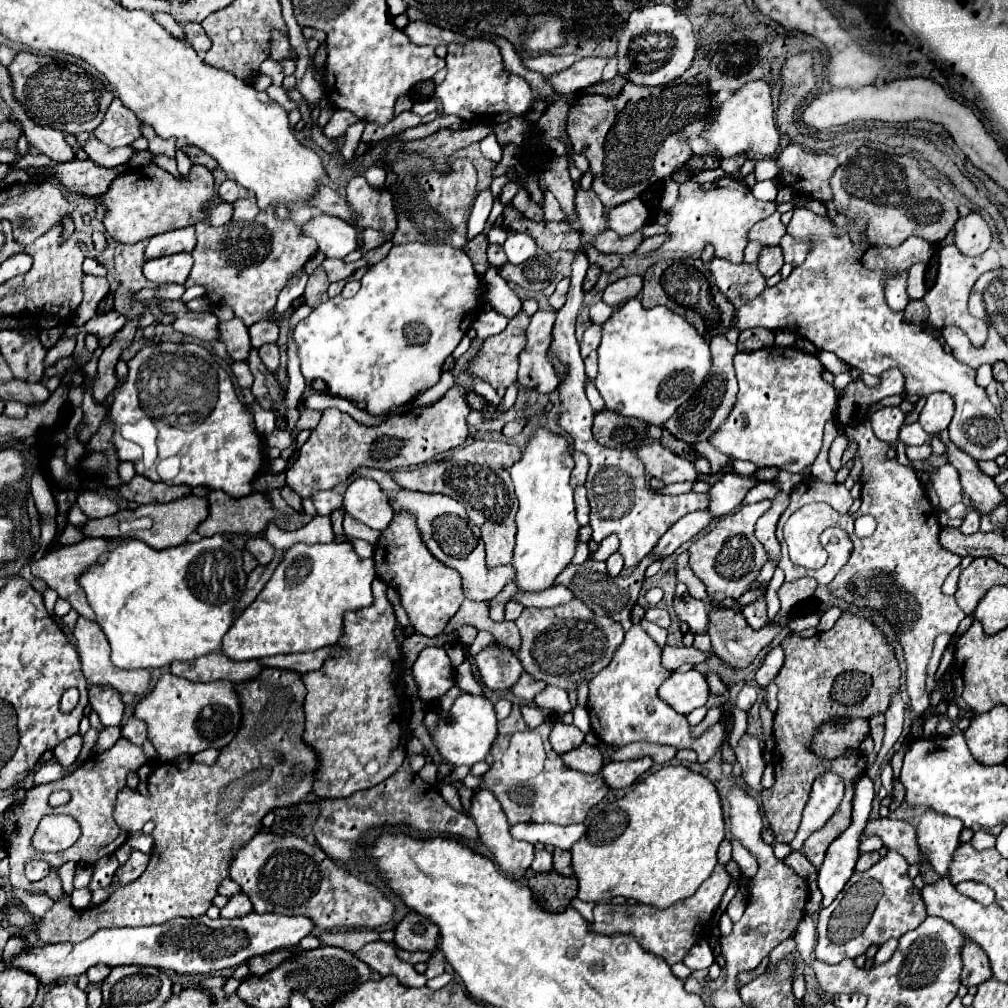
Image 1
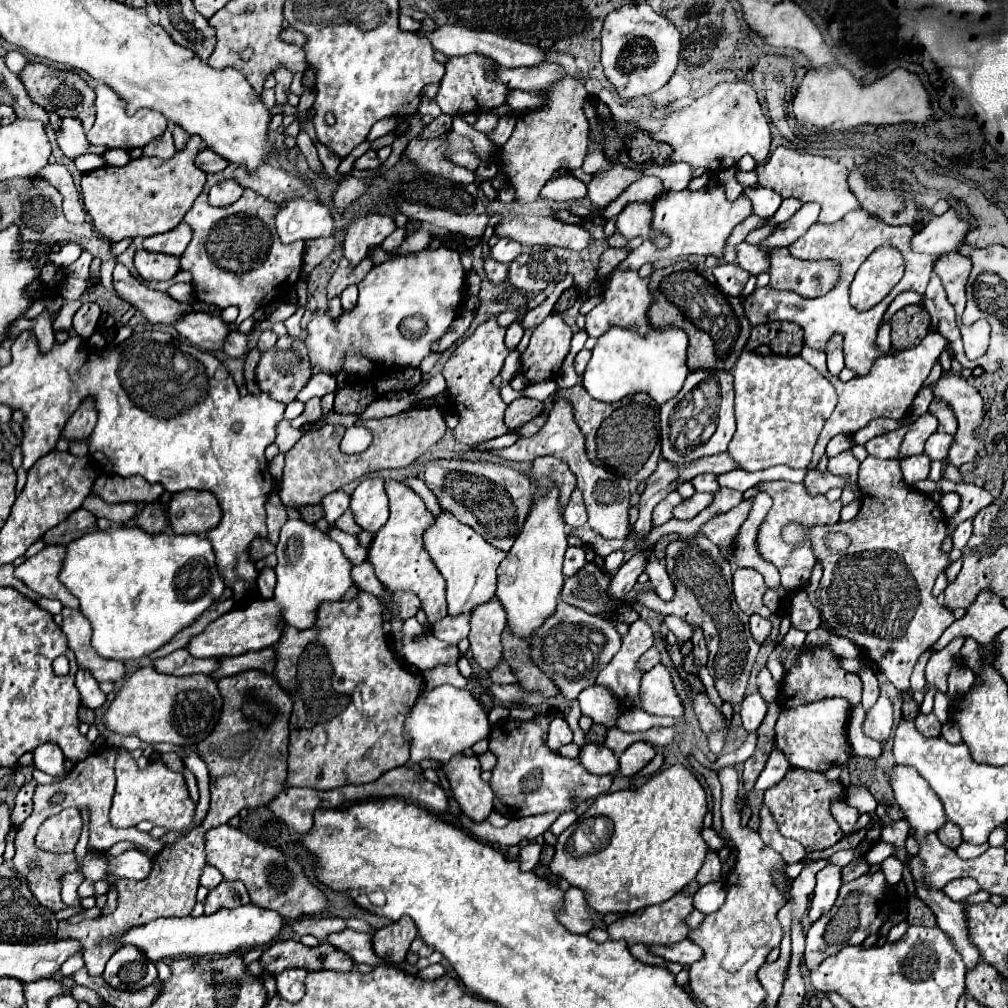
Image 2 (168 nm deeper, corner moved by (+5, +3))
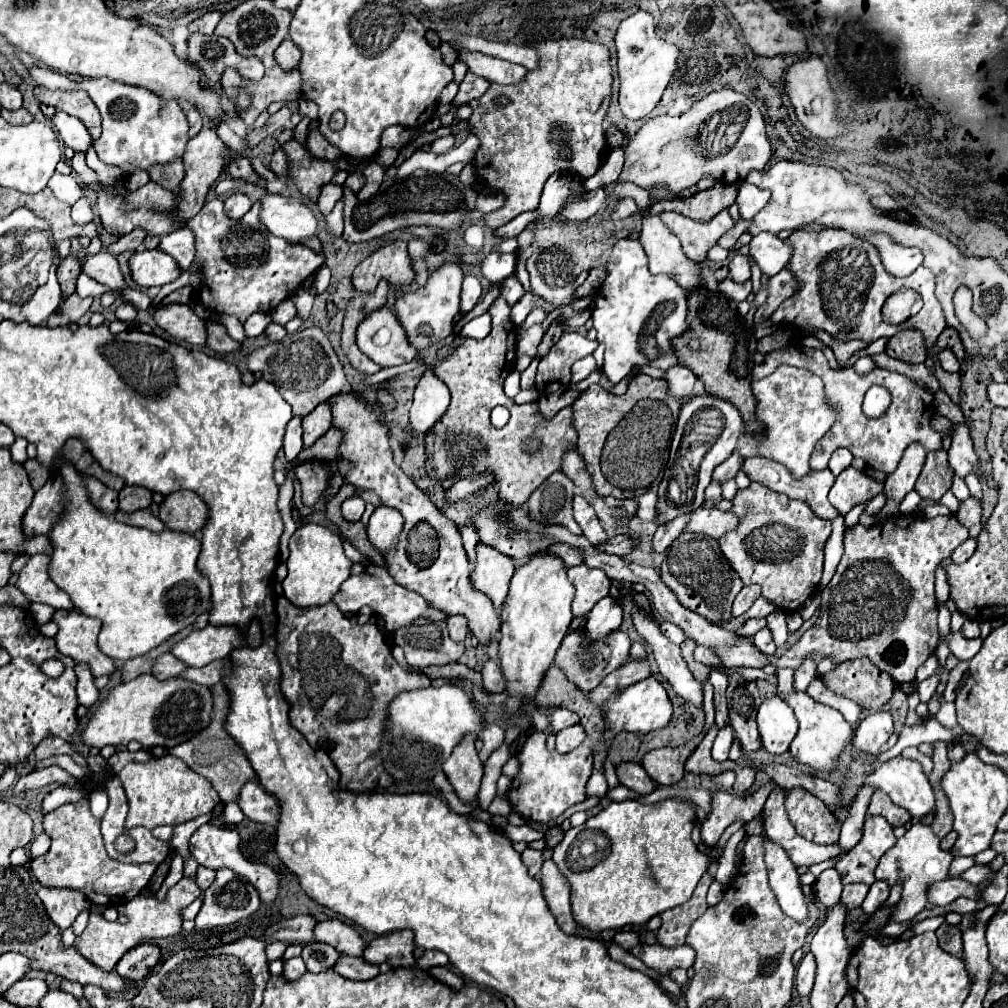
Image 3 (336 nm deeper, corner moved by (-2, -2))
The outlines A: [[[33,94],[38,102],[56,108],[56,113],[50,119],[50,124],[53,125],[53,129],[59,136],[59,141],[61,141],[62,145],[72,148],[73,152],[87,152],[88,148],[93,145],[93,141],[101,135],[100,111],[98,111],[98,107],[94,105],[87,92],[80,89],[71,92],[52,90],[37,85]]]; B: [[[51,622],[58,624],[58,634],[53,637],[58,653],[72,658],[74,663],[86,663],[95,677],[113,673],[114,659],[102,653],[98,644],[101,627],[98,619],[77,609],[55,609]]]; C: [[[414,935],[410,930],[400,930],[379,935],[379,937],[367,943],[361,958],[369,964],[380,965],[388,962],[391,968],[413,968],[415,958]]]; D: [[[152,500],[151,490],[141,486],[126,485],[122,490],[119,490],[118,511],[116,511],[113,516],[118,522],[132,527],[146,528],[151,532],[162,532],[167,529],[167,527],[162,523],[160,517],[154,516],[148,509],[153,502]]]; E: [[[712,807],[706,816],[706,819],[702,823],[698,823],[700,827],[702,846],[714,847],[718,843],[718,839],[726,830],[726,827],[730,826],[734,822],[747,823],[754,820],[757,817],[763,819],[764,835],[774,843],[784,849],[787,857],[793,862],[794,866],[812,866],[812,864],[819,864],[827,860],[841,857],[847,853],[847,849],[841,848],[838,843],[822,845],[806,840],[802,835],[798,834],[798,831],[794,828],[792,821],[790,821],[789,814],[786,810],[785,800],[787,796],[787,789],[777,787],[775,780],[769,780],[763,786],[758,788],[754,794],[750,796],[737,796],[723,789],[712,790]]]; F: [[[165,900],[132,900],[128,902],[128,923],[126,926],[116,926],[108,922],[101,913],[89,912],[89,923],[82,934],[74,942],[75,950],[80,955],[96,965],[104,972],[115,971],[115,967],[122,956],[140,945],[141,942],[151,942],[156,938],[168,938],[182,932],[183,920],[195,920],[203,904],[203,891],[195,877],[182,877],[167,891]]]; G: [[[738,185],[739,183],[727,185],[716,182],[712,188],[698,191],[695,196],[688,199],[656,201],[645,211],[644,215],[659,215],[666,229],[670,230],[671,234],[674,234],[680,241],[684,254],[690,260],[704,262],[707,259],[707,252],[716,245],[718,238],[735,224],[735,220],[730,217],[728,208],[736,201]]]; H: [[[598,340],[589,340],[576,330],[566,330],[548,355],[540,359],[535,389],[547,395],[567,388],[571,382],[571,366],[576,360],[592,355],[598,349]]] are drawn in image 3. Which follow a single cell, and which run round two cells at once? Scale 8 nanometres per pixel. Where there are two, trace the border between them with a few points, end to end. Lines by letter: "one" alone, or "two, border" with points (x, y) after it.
A: two, border (56, 111), (58, 109), (63, 110), (67, 114), (76, 117), (93, 140)
B: one
C: one
D: two, border (147, 509), (137, 509), (130, 512), (118, 511)
E: two, border (776, 786), (767, 796), (760, 813), (761, 816)
F: two, border (201, 896), (186, 905), (179, 912), (183, 919)
G: two, border (727, 209), (722, 209), (707, 222), (698, 221), (675, 210), (664, 210), (658, 214)
H: one

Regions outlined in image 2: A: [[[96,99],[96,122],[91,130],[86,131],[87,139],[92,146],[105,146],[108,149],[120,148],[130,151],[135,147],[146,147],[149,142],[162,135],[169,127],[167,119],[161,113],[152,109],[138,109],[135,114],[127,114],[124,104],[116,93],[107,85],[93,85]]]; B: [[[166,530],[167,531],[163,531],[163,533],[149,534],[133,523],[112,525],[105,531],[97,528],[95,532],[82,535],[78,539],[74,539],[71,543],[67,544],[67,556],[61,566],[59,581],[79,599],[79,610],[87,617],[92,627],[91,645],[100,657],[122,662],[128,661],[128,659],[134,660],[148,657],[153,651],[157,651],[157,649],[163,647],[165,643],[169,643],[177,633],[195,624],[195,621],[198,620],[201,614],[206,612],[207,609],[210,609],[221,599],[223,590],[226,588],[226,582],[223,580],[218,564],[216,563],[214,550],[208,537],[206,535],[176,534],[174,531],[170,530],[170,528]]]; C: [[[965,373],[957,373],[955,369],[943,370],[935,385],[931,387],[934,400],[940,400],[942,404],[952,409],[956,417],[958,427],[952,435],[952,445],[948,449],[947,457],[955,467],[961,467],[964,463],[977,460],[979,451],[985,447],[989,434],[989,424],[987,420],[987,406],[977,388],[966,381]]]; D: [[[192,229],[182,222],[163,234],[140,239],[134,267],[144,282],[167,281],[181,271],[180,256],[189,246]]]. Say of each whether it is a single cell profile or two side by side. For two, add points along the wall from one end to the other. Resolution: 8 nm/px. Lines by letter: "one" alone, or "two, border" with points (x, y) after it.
A: one
B: one
C: one
D: two, border (140, 247), (144, 250), (165, 252), (179, 257)

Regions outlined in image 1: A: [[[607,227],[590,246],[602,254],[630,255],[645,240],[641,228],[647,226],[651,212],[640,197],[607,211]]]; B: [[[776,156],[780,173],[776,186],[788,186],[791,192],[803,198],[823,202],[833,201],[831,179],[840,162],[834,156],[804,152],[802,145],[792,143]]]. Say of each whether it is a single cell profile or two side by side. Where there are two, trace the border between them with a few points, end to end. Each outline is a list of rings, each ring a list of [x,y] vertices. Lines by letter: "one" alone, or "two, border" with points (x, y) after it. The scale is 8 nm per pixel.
A: two, border (606, 227), (621, 235), (637, 230), (640, 231)
B: one

